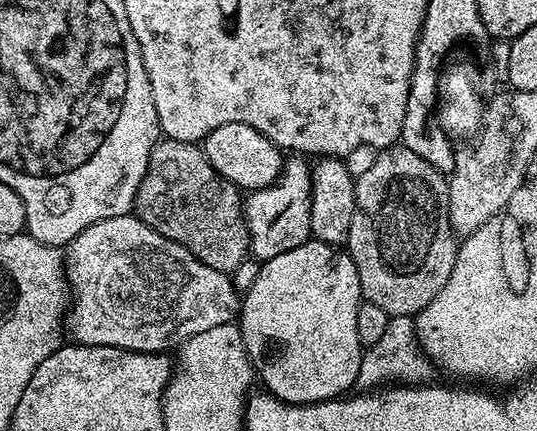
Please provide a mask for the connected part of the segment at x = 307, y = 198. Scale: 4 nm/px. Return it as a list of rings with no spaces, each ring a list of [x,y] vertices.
[[[291,156],[283,163],[283,170],[278,180],[269,188],[250,191],[245,198],[247,215],[247,231],[251,237],[250,257],[258,258],[260,263],[269,261],[273,256],[281,256],[281,252],[289,252],[302,242],[312,237],[310,228],[311,175],[312,167],[303,163],[302,157]]]

